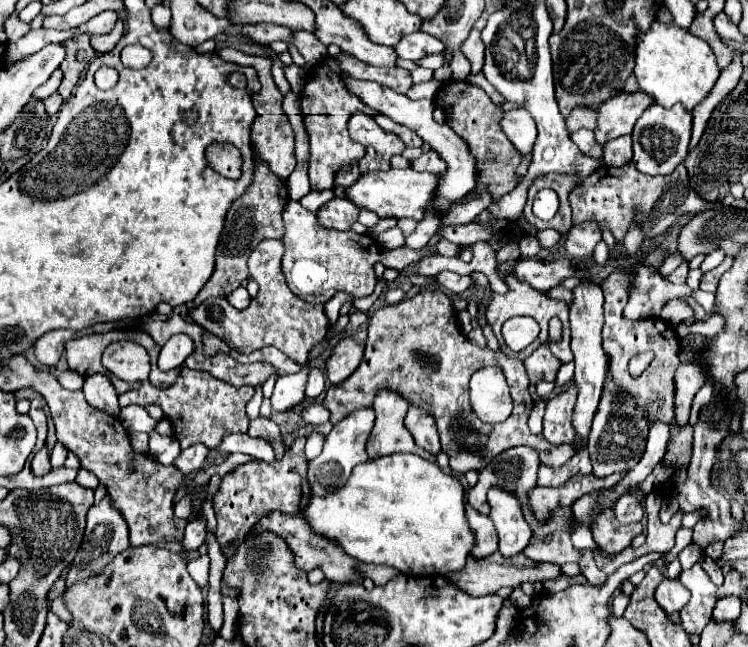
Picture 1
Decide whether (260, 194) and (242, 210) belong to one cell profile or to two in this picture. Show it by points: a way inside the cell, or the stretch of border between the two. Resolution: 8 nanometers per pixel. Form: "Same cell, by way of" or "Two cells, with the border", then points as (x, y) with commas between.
Same cell, by way of (249, 199)

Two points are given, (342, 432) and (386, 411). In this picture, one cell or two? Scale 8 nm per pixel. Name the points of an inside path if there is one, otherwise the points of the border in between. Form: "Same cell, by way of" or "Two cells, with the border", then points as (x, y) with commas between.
Two cells, with the border (369, 460), (369, 456), (366, 450), (366, 444), (369, 440), (376, 419), (376, 415), (373, 411), (373, 408)

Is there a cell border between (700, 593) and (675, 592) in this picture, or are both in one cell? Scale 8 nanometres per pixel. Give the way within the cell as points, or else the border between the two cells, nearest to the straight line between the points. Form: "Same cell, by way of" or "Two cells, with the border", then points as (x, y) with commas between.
Two cells, with the border (678, 579), (691, 594), (687, 605), (679, 613)

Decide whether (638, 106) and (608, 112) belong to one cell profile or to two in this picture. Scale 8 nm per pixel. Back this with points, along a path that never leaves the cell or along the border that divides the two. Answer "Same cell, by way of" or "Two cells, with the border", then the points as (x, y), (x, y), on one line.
Same cell, by way of (638, 107)

